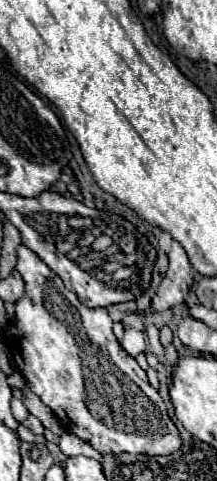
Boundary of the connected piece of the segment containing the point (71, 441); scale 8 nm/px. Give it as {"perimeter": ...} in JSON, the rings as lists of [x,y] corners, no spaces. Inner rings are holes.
{"perimeter":[[[64,432],[62,434],[59,448],[67,457],[84,455],[102,462],[102,454],[72,432]]]}

